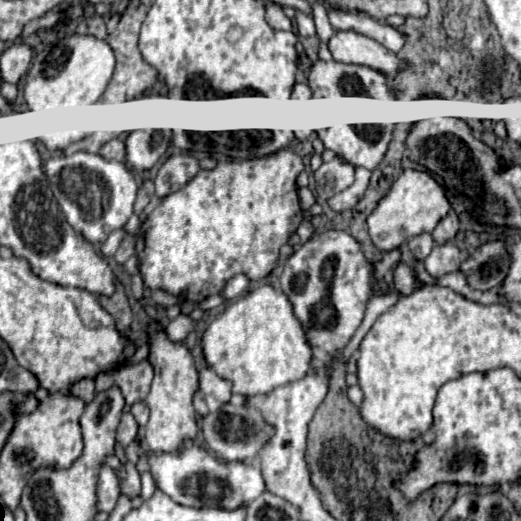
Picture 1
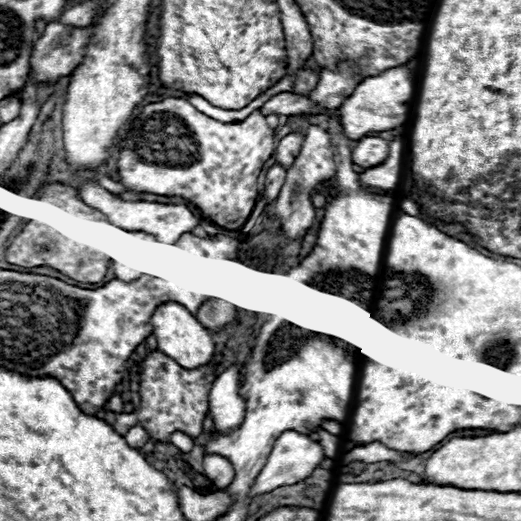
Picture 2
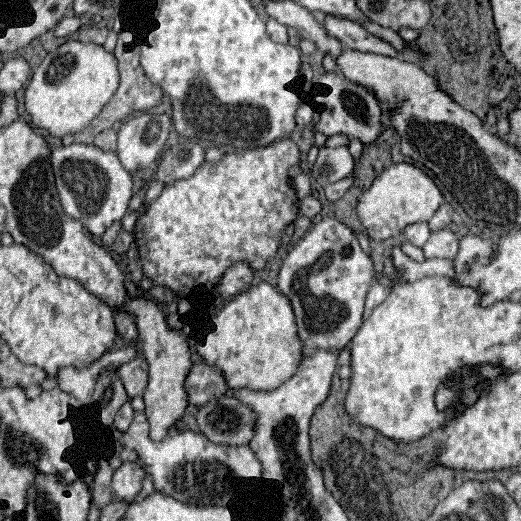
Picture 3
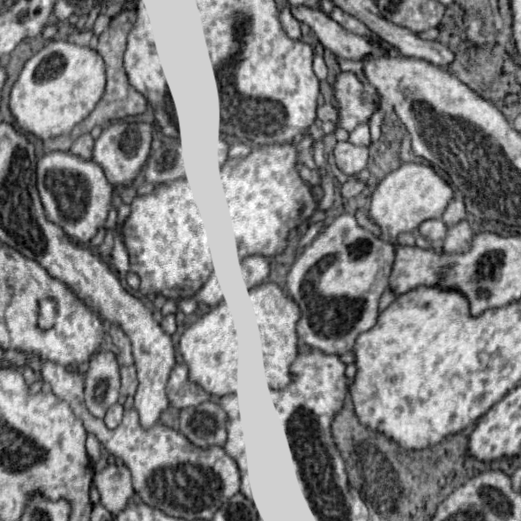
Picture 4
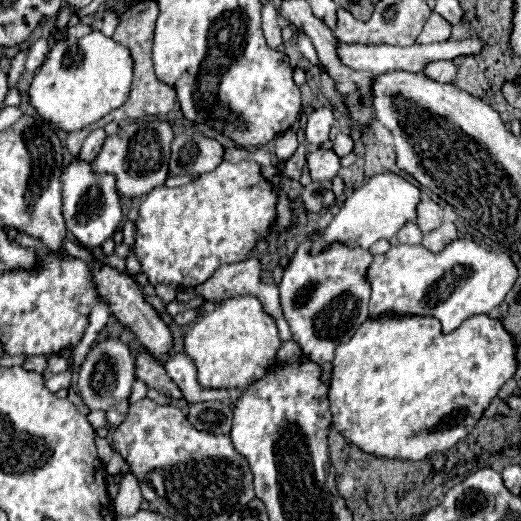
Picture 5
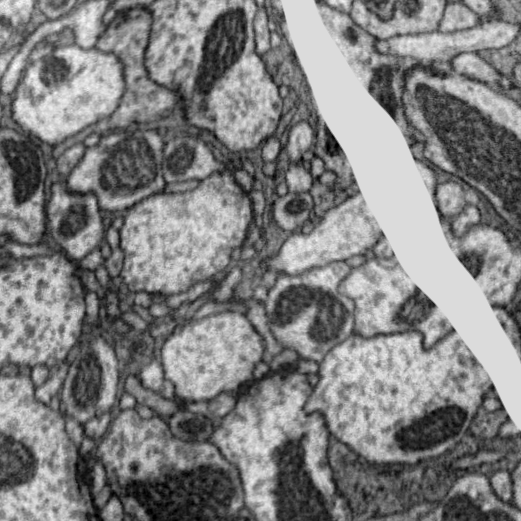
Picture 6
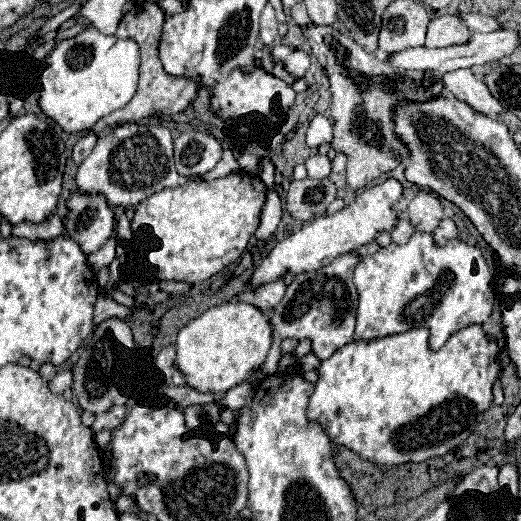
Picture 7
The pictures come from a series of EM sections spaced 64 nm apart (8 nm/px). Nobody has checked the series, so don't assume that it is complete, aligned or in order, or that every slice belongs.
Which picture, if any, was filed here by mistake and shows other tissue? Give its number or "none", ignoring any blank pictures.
2

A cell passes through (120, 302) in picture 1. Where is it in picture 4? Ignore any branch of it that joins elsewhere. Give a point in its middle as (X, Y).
(119, 338)

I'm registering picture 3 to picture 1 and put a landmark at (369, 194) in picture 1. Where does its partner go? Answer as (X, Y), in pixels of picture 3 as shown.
(368, 182)

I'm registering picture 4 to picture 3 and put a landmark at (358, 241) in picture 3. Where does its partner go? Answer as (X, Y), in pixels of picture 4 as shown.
(376, 236)

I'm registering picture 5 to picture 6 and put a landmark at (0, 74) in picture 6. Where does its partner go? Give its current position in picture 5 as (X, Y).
(23, 59)

